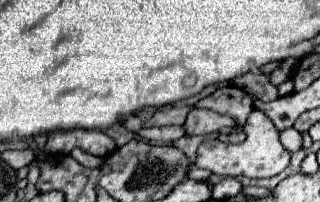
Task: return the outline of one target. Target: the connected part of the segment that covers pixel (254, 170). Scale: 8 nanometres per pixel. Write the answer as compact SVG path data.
M254 110L242 127L246 134L246 140L242 144L224 144L220 140L206 140L198 148L196 166L210 170L212 174L234 176L234 178L238 178L238 176L270 178L270 176L280 174L290 162L290 152L280 142L280 130L260 110Z

